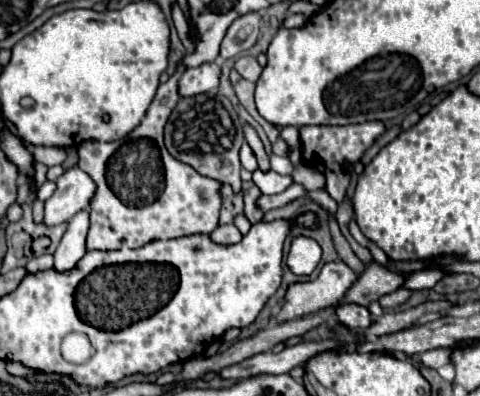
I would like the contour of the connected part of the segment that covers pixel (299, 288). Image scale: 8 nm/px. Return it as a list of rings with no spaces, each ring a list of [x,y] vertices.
[[[342,260],[326,262],[318,278],[308,282],[294,282],[286,290],[282,308],[276,314],[278,322],[302,318],[334,306],[342,300],[346,290],[354,284],[356,272]]]

